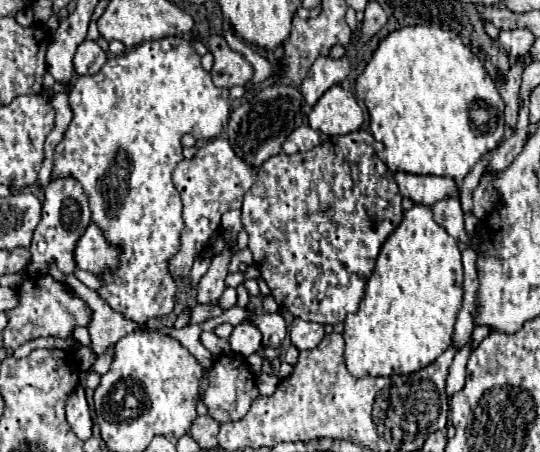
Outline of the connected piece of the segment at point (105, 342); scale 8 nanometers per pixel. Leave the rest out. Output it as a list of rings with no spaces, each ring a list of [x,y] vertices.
[[[70,274],[68,278],[64,278],[66,284],[70,284],[74,288],[74,292],[86,300],[86,304],[92,308],[92,320],[88,324],[90,330],[90,350],[100,356],[104,354],[112,344],[116,344],[122,336],[130,334],[132,330],[138,328],[138,324],[132,324],[132,320],[124,320],[124,316],[120,316],[118,312],[112,312],[112,308],[108,308],[108,304],[104,304],[104,300],[100,300],[100,296],[90,290],[88,286],[84,286],[74,274]]]

